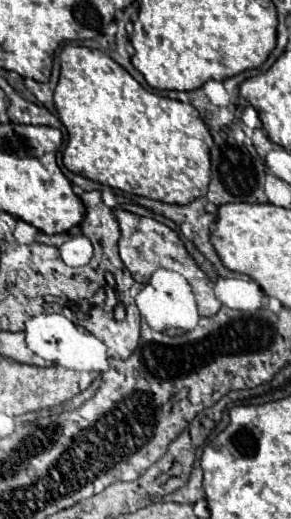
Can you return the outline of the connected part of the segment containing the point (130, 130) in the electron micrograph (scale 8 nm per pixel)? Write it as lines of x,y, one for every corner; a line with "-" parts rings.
64,45
60,51
60,65
54,105
68,131
68,145
62,159
66,169
112,189
170,205
188,205
190,201
208,193
210,147
214,141
194,105
146,91
124,67
98,49

